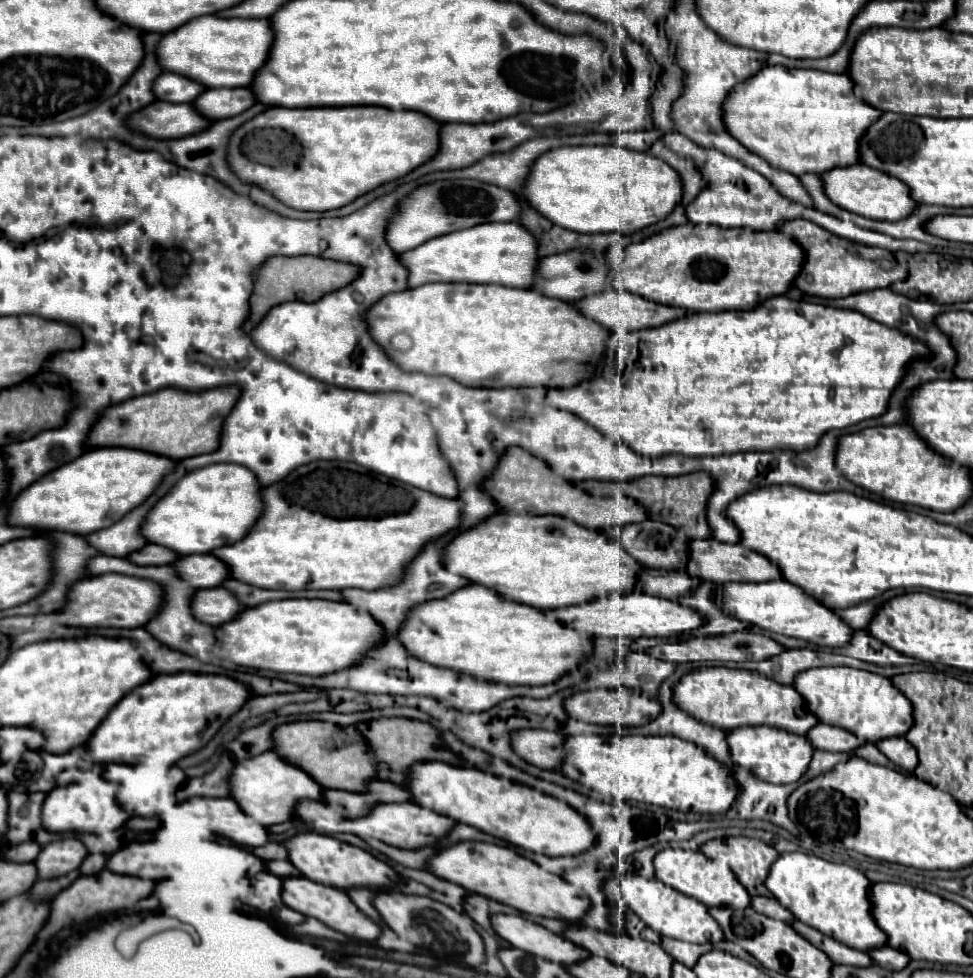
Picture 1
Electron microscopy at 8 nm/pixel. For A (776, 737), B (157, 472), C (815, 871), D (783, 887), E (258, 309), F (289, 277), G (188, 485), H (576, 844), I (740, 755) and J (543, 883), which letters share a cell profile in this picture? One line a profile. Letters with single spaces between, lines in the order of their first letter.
A I
B
C D
E F
G
H
J

